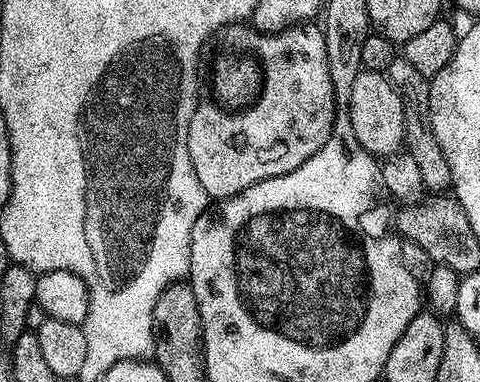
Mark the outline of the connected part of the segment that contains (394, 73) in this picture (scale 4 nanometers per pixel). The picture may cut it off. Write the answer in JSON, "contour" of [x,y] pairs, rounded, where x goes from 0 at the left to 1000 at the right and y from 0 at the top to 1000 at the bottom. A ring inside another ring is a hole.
{"contour":[[[825,147],[817,157],[808,202],[838,257],[842,346],[846,348],[842,393],[850,411],[867,419],[881,490],[896,503],[935,500],[942,487],[942,440],[933,440],[933,416],[925,411],[925,398],[900,346],[896,322],[896,207],[875,199],[875,188],[867,188],[865,173],[850,168],[842,147]]]}

